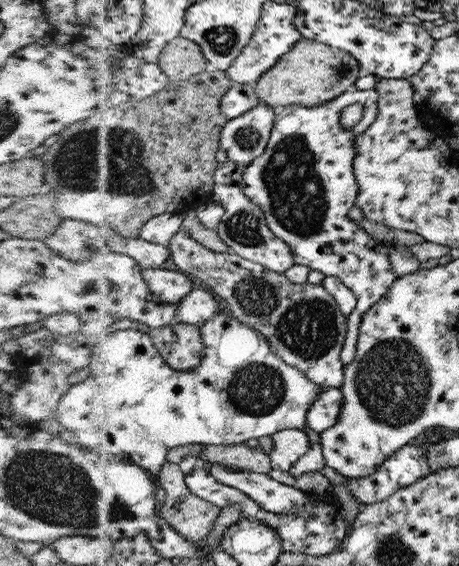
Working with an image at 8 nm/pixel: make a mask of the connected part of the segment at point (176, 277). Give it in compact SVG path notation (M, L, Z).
M145 268L145 278L149 281L152 293L166 303L180 305L197 290L192 277L182 271Z

